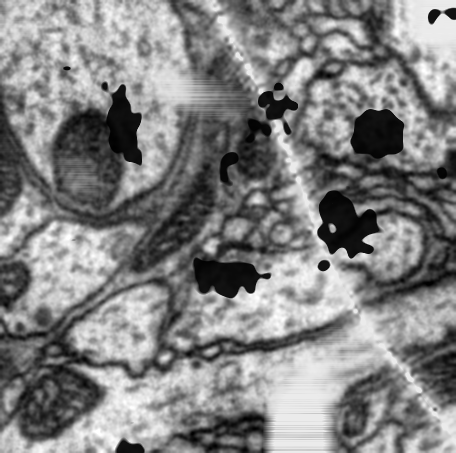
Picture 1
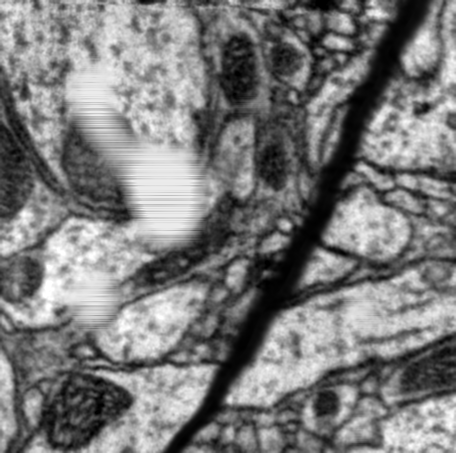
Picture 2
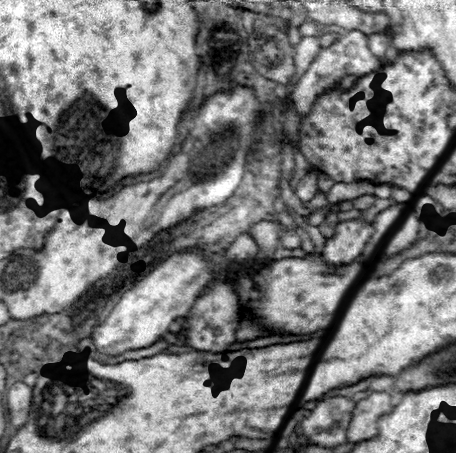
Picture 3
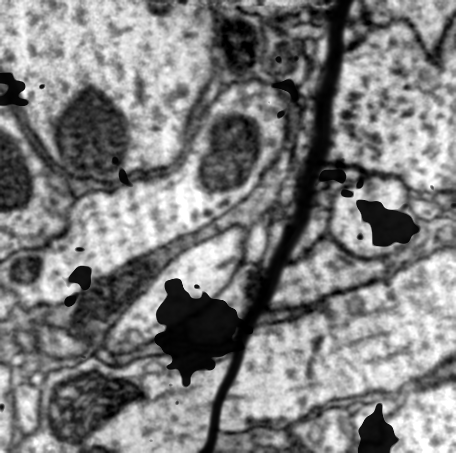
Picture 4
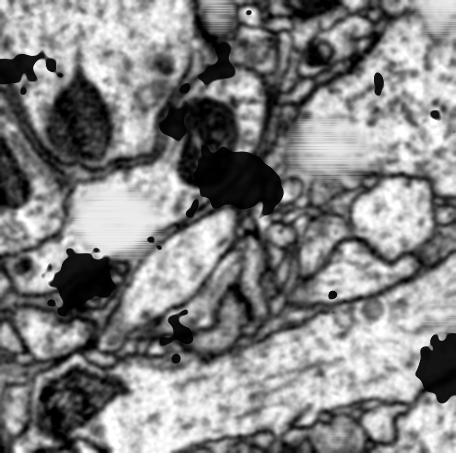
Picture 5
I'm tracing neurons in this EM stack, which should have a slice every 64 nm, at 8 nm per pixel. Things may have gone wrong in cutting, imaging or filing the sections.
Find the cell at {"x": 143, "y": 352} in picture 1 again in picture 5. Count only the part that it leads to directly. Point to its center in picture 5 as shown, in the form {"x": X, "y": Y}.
{"x": 173, "y": 272}

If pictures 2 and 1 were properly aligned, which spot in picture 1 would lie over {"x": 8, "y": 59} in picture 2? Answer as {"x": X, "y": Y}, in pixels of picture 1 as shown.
{"x": 2, "y": 59}

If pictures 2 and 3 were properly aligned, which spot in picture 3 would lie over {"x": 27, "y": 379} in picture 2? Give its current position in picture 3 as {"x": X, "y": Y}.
{"x": 15, "y": 372}

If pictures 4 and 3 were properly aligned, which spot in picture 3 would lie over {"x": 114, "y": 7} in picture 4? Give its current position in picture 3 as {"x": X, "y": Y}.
{"x": 106, "y": 5}

